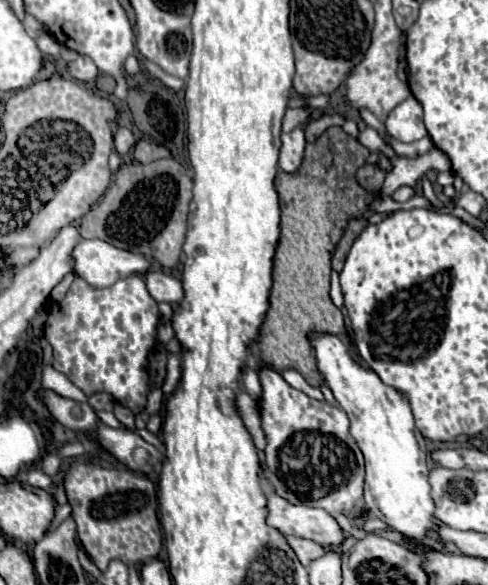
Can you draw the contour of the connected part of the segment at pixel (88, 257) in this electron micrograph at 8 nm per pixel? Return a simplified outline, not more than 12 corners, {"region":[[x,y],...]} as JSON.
{"region":[[100,239],[72,249],[72,273],[94,289],[146,273],[144,255]]}

